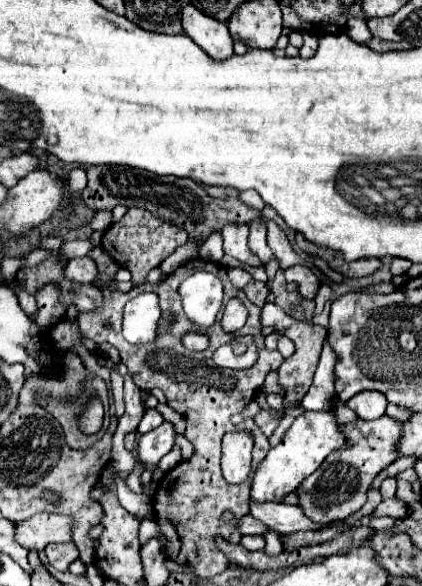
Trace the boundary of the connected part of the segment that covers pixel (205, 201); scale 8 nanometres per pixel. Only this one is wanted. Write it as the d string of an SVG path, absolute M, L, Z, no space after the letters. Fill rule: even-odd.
M89 167L87 169L89 183L83 191L83 201L95 209L95 211L111 211L115 205L127 205L127 207L143 207L151 211L157 217L167 219L167 215L161 213L163 207L169 207L169 223L175 223L183 227L191 239L199 239L199 243L205 243L205 239L211 235L211 231L221 231L223 223L239 221L239 223L251 223L261 217L259 209L253 209L245 205L239 195L225 197L225 199L213 199L205 193L201 183L195 183L191 179L181 177L155 177L147 171L139 171L133 167Z

